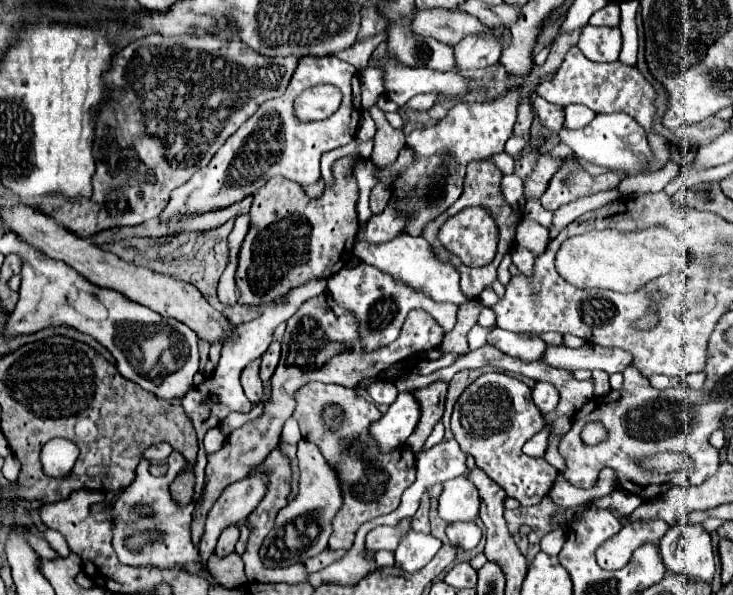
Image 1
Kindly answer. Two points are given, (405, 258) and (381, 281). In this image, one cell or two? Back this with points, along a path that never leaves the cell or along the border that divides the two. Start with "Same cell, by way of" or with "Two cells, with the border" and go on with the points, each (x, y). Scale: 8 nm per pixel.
Two cells, with the border (360, 261), (376, 266), (379, 270), (383, 270), (383, 272), (396, 277), (397, 280), (411, 285), (411, 288), (415, 287), (427, 293)

